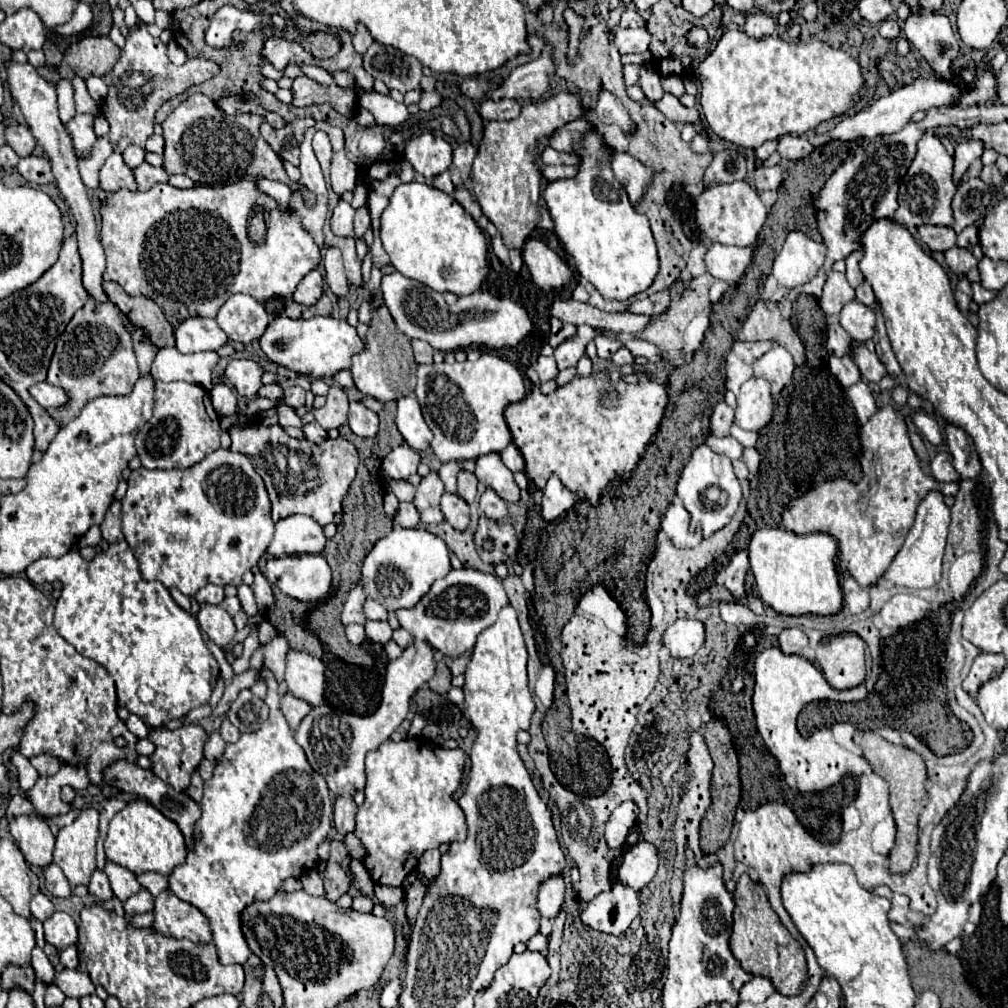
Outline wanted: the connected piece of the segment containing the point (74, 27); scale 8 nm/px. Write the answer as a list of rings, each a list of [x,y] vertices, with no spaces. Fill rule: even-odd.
[[[83,1],[77,3],[71,19],[63,25],[57,25],[53,27],[53,31],[57,35],[79,35],[82,34],[86,29],[89,28],[89,23],[92,22],[93,12],[91,6]]]

